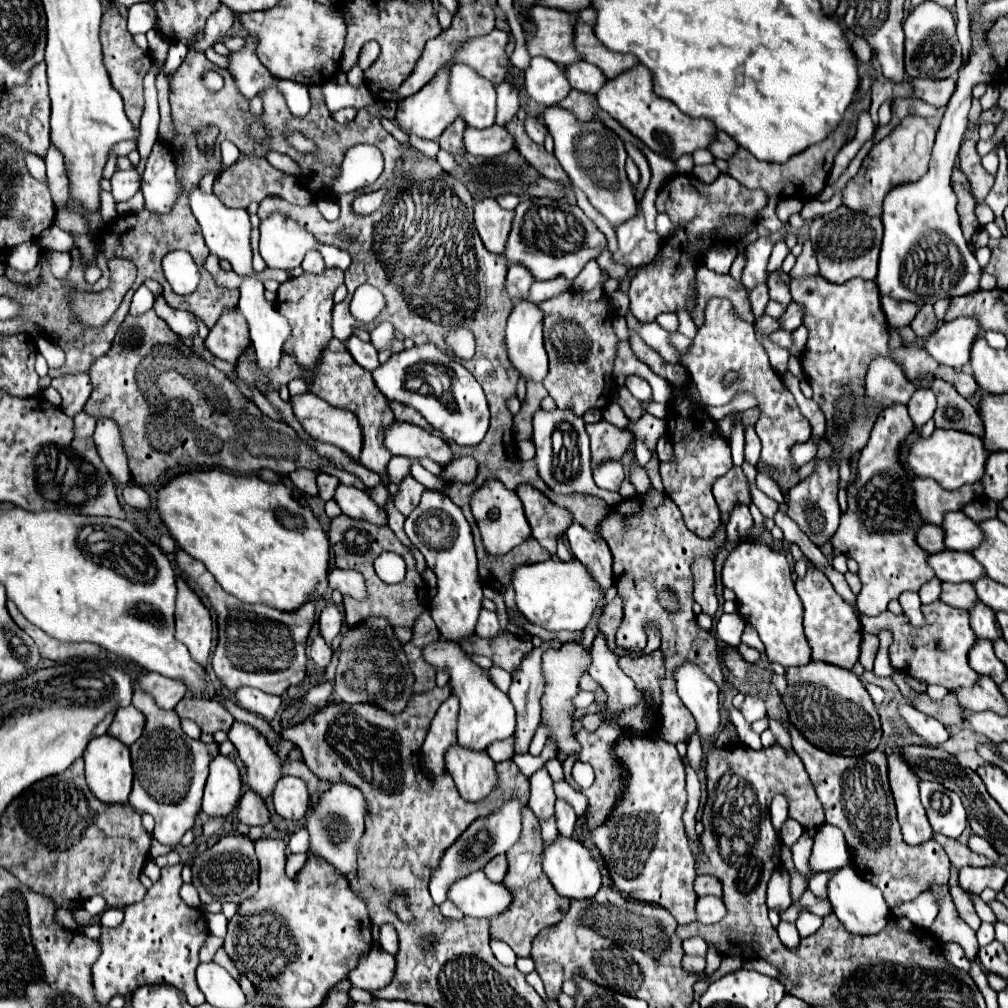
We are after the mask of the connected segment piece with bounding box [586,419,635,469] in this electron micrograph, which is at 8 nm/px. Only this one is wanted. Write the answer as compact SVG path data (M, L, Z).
M604 419L587 424L586 431L590 439L592 469L599 464L597 460L601 460L601 458L603 460L605 458L621 460L621 456L625 454L625 450L629 448L629 444L635 438L631 430L621 430L621 428L614 426Z

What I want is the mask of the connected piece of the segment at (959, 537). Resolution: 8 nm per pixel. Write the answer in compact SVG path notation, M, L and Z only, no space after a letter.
M947 512L941 528L945 532L947 550L971 552L983 540L983 532L979 532L977 522L967 518L963 512Z

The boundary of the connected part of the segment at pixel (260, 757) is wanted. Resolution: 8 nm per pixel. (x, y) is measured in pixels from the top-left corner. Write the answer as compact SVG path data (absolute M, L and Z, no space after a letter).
M233 722L231 730L229 730L229 740L231 740L233 746L237 748L239 758L241 758L243 764L245 764L245 770L247 770L247 784L249 784L249 788L251 788L255 794L259 794L259 798L261 798L263 802L269 800L269 796L271 796L271 792L273 792L277 780L283 778L283 776L291 776L291 774L297 776L297 778L303 778L303 780L307 782L307 786L309 786L309 794L311 794L311 796L317 794L317 776L303 764L303 760L281 758L281 756L267 744L265 736L259 734L253 726L247 726L247 724L243 724L243 722Z

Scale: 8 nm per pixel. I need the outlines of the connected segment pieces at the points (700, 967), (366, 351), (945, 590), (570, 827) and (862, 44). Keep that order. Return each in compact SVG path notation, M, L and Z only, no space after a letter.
M683 956L683 968L687 972L703 972L705 970L705 956Z
M351 336L347 342L345 342L349 354L355 358L357 364L361 364L365 370L375 370L379 366L379 360L377 360L377 350L371 342L363 342L359 340L357 336Z
M943 582L939 600L953 606L953 608L967 610L967 608L971 608L971 604L975 604L977 596L975 596L975 590L971 588L971 582L961 582L961 584Z
M557 800L555 818L557 818L559 834L565 836L565 838L571 838L575 834L575 822L577 822L577 814L575 814L573 806L567 804L565 800Z
M856 36L853 41L853 50L858 58L862 62L869 62L872 58L872 50L869 47L865 38L861 38L860 36Z

